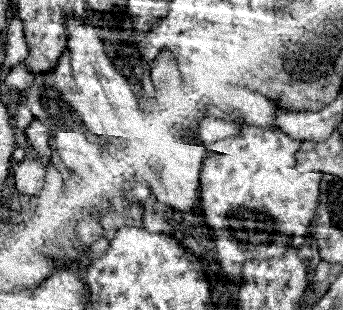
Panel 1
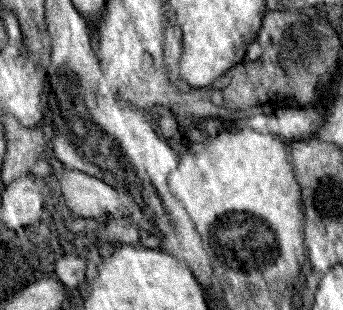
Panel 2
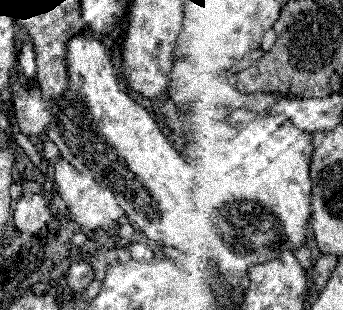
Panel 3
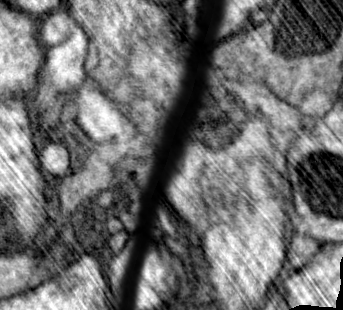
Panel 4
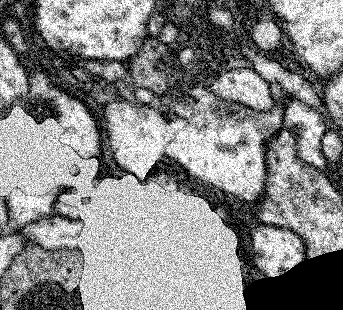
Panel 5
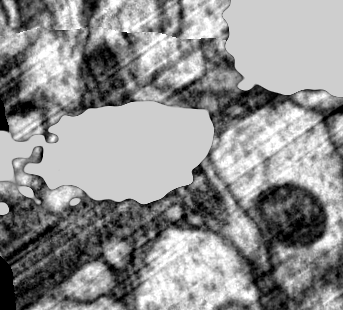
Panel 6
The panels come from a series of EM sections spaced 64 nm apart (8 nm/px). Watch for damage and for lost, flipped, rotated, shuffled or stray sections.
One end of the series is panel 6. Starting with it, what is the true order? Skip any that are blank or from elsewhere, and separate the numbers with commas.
6, 2, 3, 1, 5, 4

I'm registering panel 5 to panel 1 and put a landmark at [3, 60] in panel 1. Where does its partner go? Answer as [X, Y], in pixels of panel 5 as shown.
[321, 138]

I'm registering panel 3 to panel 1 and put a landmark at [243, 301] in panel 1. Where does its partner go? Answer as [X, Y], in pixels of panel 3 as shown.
[246, 300]

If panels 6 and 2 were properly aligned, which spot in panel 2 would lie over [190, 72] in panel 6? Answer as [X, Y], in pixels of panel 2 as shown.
[152, 94]

